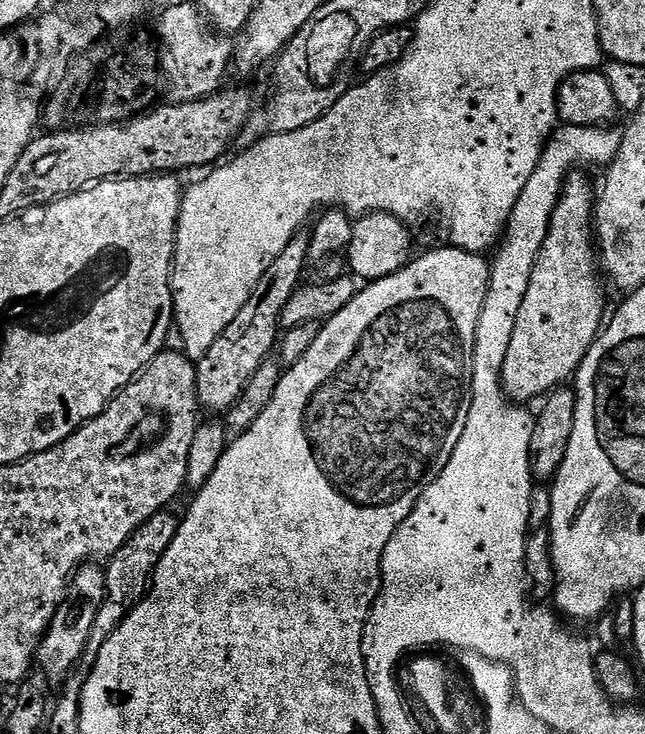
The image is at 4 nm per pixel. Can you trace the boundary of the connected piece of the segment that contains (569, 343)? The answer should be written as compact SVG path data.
M580 170L573 171L564 181L560 200L550 218L546 242L542 242L542 250L538 250L538 258L534 262L534 274L530 274L526 298L522 298L522 306L518 306L514 334L510 334L510 350L506 350L500 371L504 393L513 402L539 401L548 393L567 385L575 377L606 320L604 288L600 285L602 276L598 271L598 252L594 247L594 188L592 192L591 182L582 173Z

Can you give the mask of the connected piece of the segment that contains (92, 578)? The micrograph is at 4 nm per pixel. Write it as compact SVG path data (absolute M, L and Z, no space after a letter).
M89 562L76 569L68 581L68 593L58 606L54 618L44 630L44 636L36 647L35 663L39 671L49 682L63 682L82 658L82 650L90 638L90 630L94 626L94 618L104 601L106 594L106 578L104 568L99 563Z

